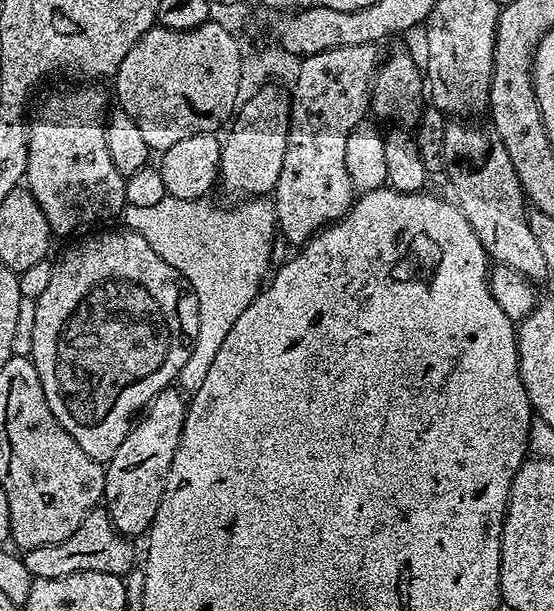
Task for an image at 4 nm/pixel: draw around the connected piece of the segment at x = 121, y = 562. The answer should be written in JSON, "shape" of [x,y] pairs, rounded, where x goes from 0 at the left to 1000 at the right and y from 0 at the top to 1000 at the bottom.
{"shape":[[[170,835],[157,841],[157,848],[150,848],[143,867],[135,867],[128,881],[94,894],[51,899],[42,915],[49,933],[69,949],[114,946],[137,936],[184,936],[226,946],[240,930],[240,890],[235,879],[213,871],[211,863],[197,853],[195,838]]]}

